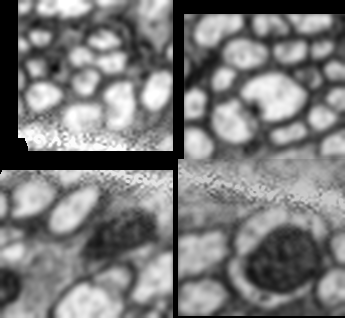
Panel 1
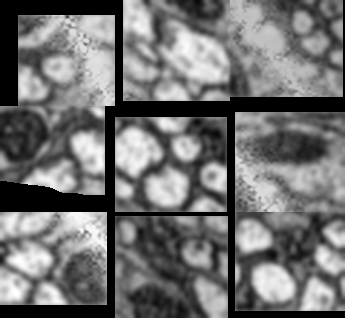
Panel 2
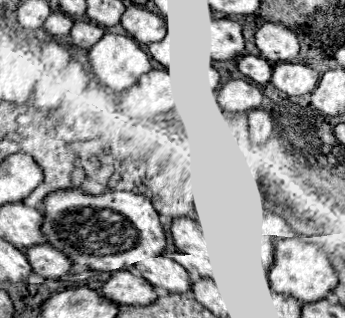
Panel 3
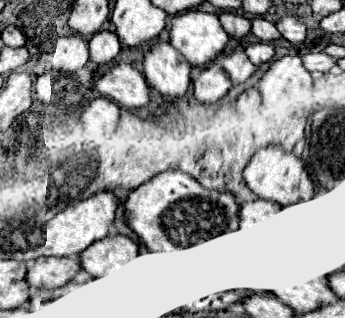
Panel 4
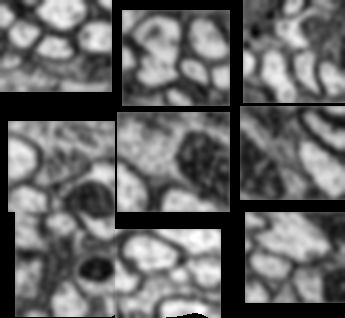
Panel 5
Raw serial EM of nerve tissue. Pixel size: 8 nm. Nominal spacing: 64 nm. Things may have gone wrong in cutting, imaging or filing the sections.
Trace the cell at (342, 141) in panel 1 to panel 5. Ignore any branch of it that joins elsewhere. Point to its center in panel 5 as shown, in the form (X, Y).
(10, 61)

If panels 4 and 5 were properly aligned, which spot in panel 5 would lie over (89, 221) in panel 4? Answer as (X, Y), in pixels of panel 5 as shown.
(176, 206)

